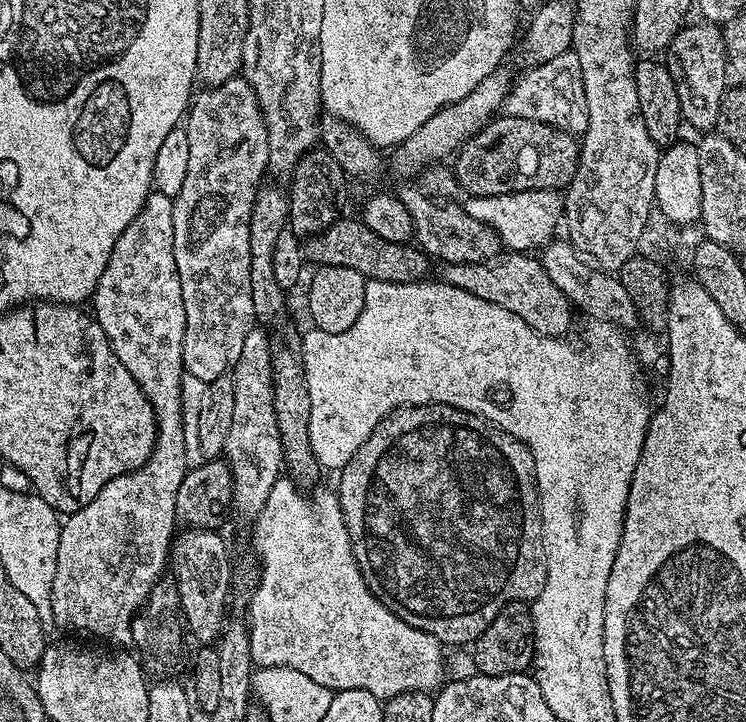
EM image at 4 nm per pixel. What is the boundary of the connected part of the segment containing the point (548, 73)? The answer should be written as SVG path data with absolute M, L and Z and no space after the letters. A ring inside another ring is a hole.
M569 50L533 65L529 72L522 73L517 80L515 77L506 97L507 115L540 120L573 134L583 134L588 128L588 103L582 82L582 62L578 62L575 52Z

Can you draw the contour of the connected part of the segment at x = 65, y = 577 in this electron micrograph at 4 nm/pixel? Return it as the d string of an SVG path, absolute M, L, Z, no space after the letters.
M155 190L149 192L146 202L142 206L140 213L134 218L134 222L130 222L130 226L126 226L126 230L122 230L118 242L114 242L114 250L110 254L110 262L106 262L106 270L102 270L102 278L98 282L94 297L94 305L96 304L94 315L96 321L102 326L102 330L106 334L106 338L110 342L114 354L118 354L118 362L122 362L122 366L126 366L126 370L130 370L130 378L134 378L134 382L138 382L142 394L146 394L146 398L154 410L154 414L156 415L156 444L152 447L150 458L141 468L128 472L124 476L114 478L110 482L106 482L106 486L102 486L102 490L98 490L98 494L94 494L94 498L90 502L86 502L86 506L82 506L82 510L71 513L61 523L60 537L58 538L58 562L56 563L56 573L54 574L54 585L51 586L51 610L59 627L66 626L80 632L94 634L116 643L113 644L116 646L128 646L128 643L130 645L133 643L132 622L143 609L145 601L148 600L150 590L156 585L157 580L165 575L166 565L170 560L170 549L174 533L178 528L178 517L176 514L178 490L182 486L182 478L186 478L189 469L186 464L184 403L182 402L182 382L186 375L184 359L182 358L182 338L186 338L186 306L182 306L182 282L178 278L178 266L174 262L174 206L172 202L173 197L171 196Z

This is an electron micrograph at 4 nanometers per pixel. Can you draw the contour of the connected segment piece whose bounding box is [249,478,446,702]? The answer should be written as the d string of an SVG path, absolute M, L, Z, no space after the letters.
M281 478L274 482L270 490L270 498L266 498L266 506L254 518L256 524L252 528L252 544L256 547L256 552L260 555L260 585L256 588L256 593L252 596L250 604L249 642L251 658L257 667L273 668L282 666L286 669L298 670L299 673L313 678L319 685L331 688L337 692L342 689L366 689L370 694L374 694L380 701L389 700L391 696L397 696L403 692L426 692L435 693L446 680L446 648L441 644L434 634L426 634L398 618L392 613L374 593L368 589L368 584L364 581L364 575L360 572L360 567L356 565L356 559L352 553L352 543L348 537L348 531L344 525L344 515L340 509L340 498L335 491L328 488L320 488L313 494L312 500L308 496L303 496L299 492L297 481L292 478Z

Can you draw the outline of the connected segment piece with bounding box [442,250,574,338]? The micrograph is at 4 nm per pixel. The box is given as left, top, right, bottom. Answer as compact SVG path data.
M512 250L507 254L495 256L492 260L466 262L465 264L444 264L443 283L449 288L456 288L462 294L477 300L502 306L510 314L522 318L540 336L567 337L568 327L572 324L574 309L566 294L550 280L543 263L532 256L523 256L523 251Z

